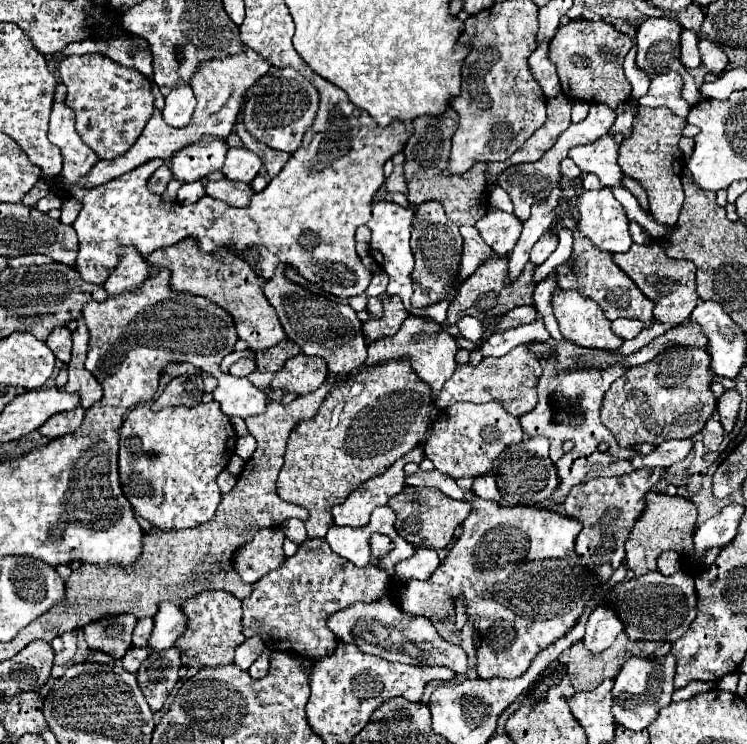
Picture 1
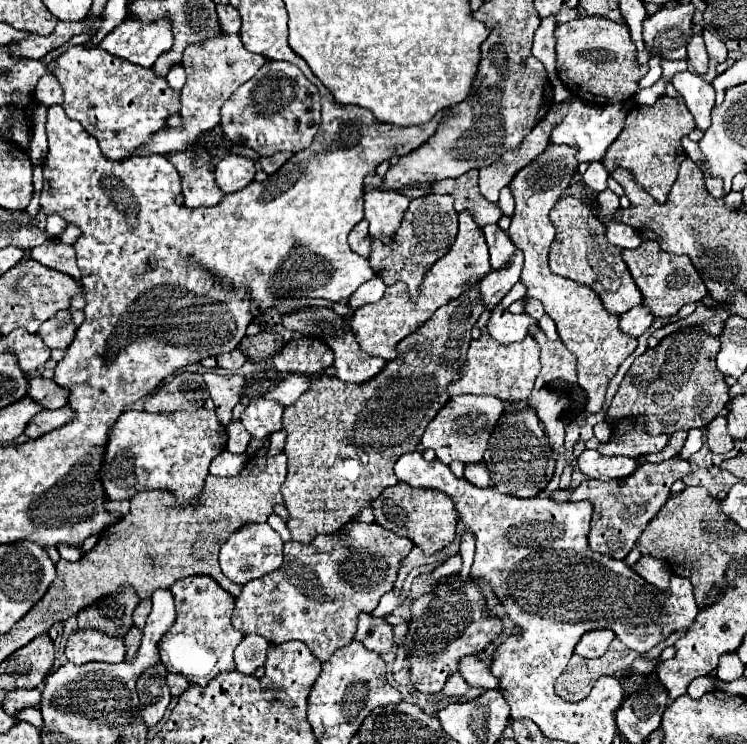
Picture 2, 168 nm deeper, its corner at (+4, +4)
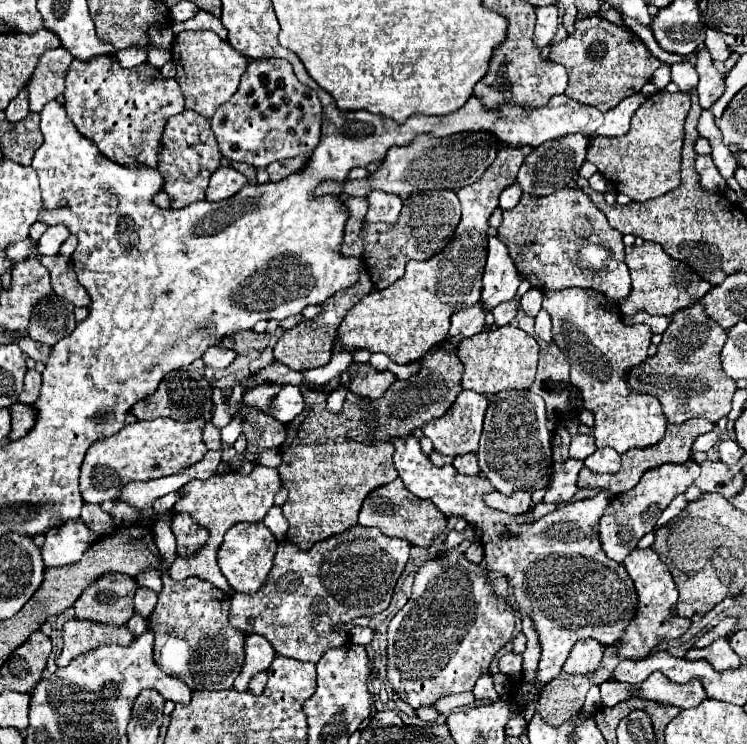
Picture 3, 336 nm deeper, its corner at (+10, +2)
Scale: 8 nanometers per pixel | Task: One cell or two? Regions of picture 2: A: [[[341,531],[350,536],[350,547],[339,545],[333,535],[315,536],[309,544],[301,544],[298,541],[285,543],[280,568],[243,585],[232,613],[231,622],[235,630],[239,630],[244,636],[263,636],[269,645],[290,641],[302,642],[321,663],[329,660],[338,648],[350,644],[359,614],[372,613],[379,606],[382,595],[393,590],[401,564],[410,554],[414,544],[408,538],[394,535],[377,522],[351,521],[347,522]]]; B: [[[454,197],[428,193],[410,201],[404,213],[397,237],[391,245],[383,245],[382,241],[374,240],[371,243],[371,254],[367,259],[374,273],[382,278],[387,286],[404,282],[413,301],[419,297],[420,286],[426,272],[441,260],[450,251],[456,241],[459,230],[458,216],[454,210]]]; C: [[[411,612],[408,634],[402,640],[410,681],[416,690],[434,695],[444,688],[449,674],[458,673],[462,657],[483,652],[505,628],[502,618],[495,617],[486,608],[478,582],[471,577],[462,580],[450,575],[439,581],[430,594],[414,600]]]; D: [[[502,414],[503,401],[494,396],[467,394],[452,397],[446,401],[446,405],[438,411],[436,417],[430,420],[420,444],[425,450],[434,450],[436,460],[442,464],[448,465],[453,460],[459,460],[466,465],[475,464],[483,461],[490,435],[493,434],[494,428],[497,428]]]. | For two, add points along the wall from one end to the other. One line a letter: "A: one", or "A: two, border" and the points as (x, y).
A: one
B: one
C: one
D: one

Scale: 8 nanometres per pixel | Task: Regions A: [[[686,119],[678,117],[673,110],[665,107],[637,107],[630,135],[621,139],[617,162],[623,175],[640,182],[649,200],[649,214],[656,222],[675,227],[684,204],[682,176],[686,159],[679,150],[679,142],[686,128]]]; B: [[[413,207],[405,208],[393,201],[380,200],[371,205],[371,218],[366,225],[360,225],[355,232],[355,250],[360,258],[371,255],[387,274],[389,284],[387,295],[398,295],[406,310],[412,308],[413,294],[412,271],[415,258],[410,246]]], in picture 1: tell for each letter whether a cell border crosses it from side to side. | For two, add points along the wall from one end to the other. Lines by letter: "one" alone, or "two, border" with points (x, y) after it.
A: one
B: two, border (367, 225), (370, 232), (368, 246), (370, 254)

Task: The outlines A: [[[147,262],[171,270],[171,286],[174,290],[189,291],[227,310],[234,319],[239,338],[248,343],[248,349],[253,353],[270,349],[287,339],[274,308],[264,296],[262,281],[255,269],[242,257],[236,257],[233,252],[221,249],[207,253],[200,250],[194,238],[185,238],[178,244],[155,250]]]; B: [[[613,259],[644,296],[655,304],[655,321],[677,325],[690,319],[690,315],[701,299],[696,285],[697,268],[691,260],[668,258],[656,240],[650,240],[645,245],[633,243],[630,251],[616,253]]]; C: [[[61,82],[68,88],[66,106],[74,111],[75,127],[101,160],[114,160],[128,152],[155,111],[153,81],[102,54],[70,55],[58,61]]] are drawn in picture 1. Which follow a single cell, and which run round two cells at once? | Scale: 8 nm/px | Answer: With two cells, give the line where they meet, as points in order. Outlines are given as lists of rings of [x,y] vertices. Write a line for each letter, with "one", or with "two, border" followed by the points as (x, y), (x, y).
A: one
B: one
C: one

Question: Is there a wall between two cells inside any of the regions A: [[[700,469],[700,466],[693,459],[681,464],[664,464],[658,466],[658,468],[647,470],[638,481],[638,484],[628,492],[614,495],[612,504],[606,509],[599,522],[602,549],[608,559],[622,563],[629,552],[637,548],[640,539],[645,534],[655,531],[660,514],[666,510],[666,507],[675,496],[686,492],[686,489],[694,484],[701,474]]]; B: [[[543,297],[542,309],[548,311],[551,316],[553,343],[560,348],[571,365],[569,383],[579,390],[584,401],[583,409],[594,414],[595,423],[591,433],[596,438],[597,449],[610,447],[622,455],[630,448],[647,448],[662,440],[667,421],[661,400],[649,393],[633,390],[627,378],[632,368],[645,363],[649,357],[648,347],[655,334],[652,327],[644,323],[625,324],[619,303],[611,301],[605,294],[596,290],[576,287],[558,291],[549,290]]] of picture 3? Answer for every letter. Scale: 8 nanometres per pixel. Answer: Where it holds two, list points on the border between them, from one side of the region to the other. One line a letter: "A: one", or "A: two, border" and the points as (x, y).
A: one
B: one

